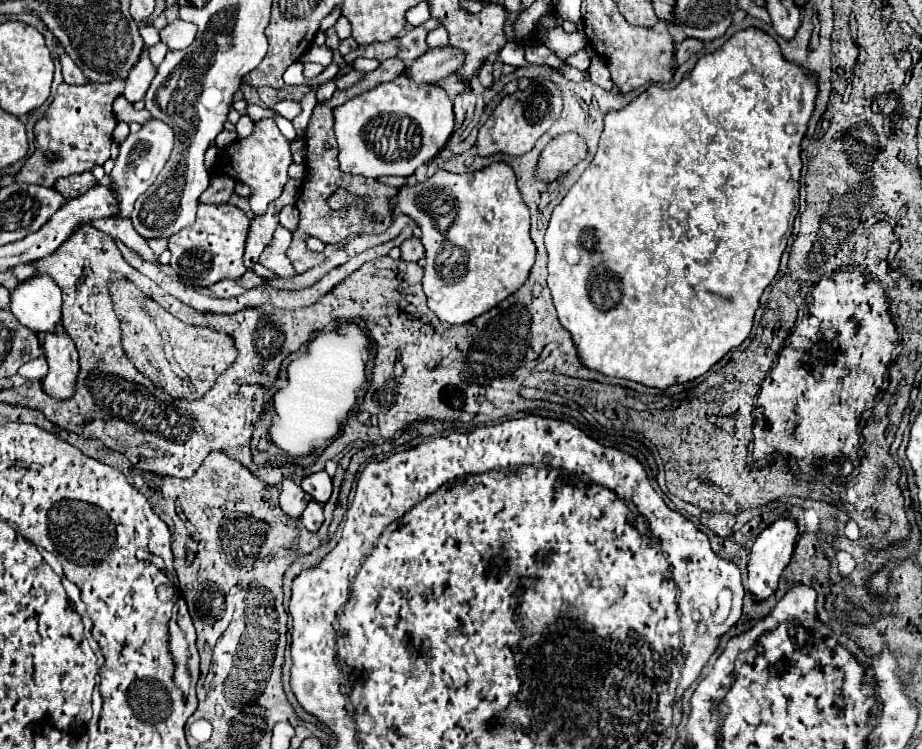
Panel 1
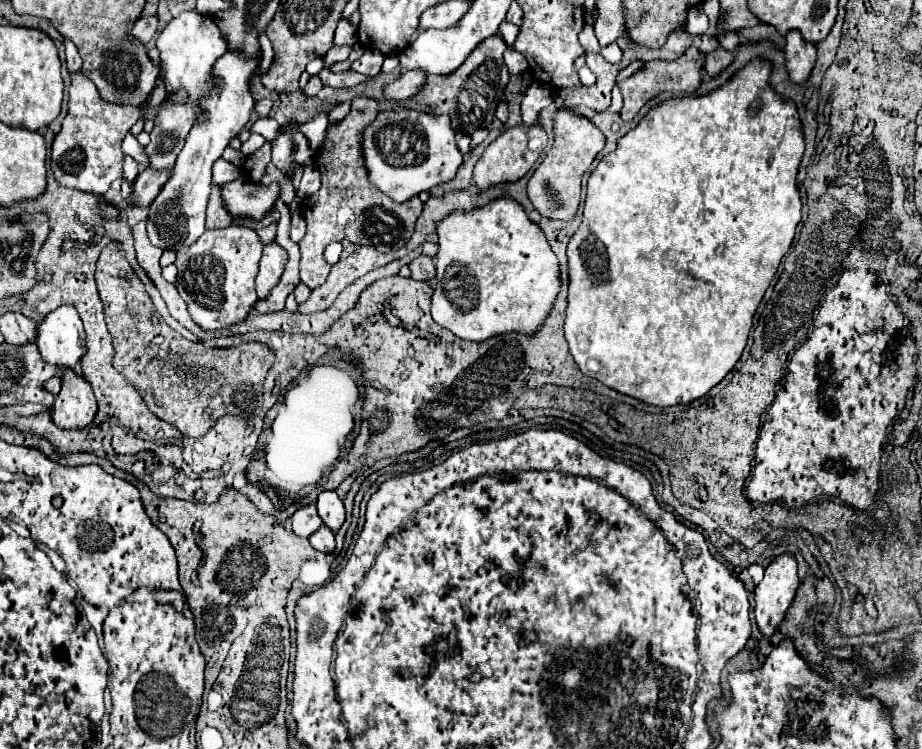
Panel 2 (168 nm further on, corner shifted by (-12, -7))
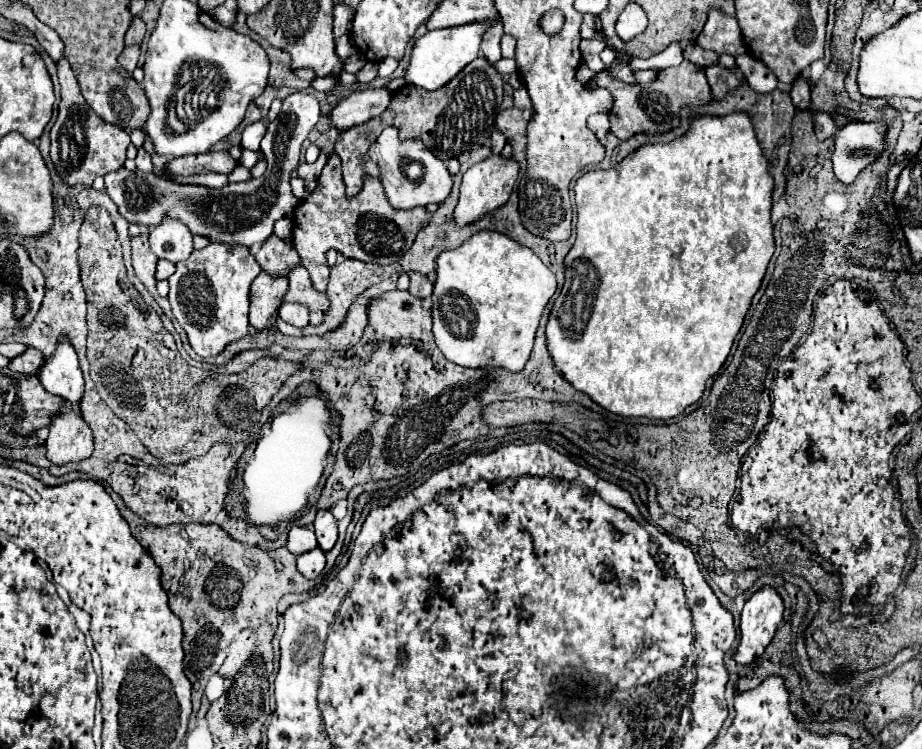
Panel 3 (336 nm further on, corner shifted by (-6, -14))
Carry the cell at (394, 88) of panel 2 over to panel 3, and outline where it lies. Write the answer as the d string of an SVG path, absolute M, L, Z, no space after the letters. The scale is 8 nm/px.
M386 88L352 92L348 98L340 100L330 112L330 124L338 130L348 130L380 116L390 102L390 92Z

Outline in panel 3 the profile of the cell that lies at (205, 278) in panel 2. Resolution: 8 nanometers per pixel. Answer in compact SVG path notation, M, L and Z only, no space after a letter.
M208 244L202 250L194 250L188 260L176 264L176 272L170 282L170 306L174 318L188 334L192 350L200 358L220 354L230 342L248 334L248 298L250 284L260 274L260 266L244 246L234 244Z

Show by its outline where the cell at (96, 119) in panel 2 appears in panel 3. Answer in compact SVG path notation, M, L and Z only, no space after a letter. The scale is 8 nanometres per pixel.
M66 58L56 62L56 68L60 80L60 104L58 104L58 118L50 130L52 136L50 158L68 186L72 184L92 186L96 176L106 176L108 172L122 168L126 160L126 148L130 144L130 136L122 128L106 124L92 112L92 108L88 108Z

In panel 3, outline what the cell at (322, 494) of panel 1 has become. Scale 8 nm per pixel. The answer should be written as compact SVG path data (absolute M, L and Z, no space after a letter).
M318 510L316 520L314 520L314 532L316 532L316 540L318 540L318 548L328 552L334 548L338 532L336 532L336 520L328 510Z

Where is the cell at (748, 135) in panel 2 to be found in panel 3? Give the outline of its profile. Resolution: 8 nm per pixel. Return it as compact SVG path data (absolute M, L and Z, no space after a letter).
M728 114L722 118L702 116L692 120L686 136L676 138L670 144L646 144L640 150L626 156L612 170L596 170L584 174L576 182L576 242L566 254L566 282L560 296L554 300L554 306L546 324L546 348L554 362L556 372L568 380L578 392L588 394L604 410L618 416L644 416L654 420L668 420L686 410L696 402L706 386L706 380L712 378L724 360L730 354L736 334L742 328L744 316L752 304L754 294L758 292L766 266L774 254L774 238L770 224L772 210L772 176L768 174L768 160L762 154L762 148L756 140L756 132L746 114Z

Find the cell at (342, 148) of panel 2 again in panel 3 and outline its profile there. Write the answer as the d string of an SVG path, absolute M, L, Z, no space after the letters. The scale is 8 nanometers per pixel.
M332 154L322 170L316 190L296 206L294 210L294 230L292 230L292 244L302 258L302 266L310 272L312 284L316 290L324 292L328 286L330 268L326 264L326 252L330 248L340 250L348 258L358 258L362 262L374 264L394 264L410 250L416 234L426 228L430 222L430 214L426 208L412 208L412 210L396 210L388 204L384 196L384 188L380 180L366 178L362 192L356 198L346 198L344 182L342 182L342 168L340 158Z

